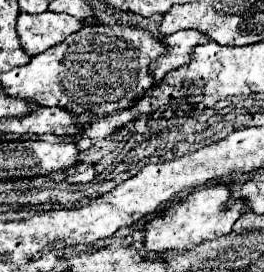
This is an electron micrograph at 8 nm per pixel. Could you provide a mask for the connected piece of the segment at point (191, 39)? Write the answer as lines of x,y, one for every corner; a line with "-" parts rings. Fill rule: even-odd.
180,30
172,36
164,36
162,40
166,46
166,54
162,54
150,64
150,76
154,78
154,84
158,84
170,70
176,70
188,64
192,48
204,42
204,36
200,36
200,32

